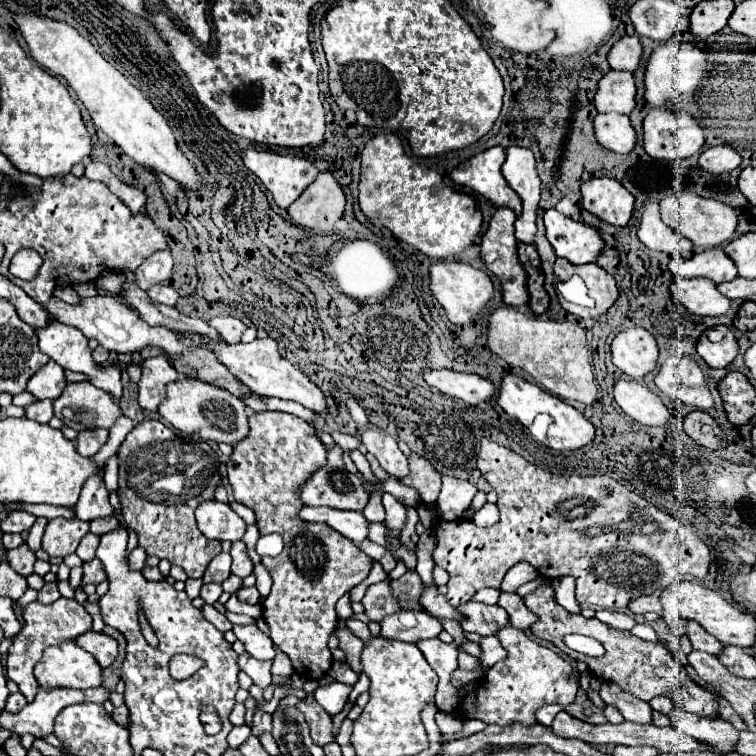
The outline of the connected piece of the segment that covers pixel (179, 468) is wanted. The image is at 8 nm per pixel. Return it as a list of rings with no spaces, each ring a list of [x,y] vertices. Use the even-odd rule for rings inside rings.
[[[144,420],[122,442],[118,450],[118,460],[118,498],[122,506],[122,517],[138,534],[138,546],[142,546],[148,556],[166,558],[170,560],[170,564],[184,568],[190,578],[202,578],[210,560],[220,554],[220,542],[208,540],[196,528],[194,510],[200,502],[214,498],[216,482],[220,482],[220,460],[216,450],[202,440],[180,440],[170,428],[166,428],[158,420]]]

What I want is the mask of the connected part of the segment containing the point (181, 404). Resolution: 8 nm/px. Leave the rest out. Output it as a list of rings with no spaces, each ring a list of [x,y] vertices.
[[[178,378],[168,384],[168,398],[160,404],[158,412],[166,418],[176,430],[184,434],[198,434],[202,440],[224,442],[236,446],[248,434],[248,414],[242,400],[232,396],[222,388],[214,388],[210,384],[202,384],[188,378]]]

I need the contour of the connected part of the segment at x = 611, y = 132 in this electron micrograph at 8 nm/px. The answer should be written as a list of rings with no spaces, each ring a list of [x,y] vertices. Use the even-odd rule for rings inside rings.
[[[598,114],[594,118],[594,130],[598,142],[612,152],[628,154],[636,144],[636,130],[632,128],[628,116]]]

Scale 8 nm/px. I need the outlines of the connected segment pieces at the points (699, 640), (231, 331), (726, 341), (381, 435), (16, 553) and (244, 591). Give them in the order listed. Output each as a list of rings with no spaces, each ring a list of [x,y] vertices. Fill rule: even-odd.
[[[688,622],[688,624],[686,624],[686,630],[688,630],[688,638],[690,638],[690,642],[692,642],[692,646],[694,646],[696,650],[720,654],[722,642],[718,642],[714,636],[710,636],[708,632],[704,632],[704,628],[700,628],[700,624]]]
[[[218,316],[218,318],[212,318],[208,324],[214,326],[214,328],[222,334],[222,338],[224,338],[228,344],[240,342],[242,332],[248,328],[242,320],[234,318],[234,316]]]
[[[716,326],[716,330],[720,330],[724,336],[720,342],[710,342],[706,338],[706,334],[700,336],[698,340],[698,354],[704,358],[704,362],[712,368],[726,368],[736,356],[738,356],[738,342],[734,338],[734,334],[730,332],[730,328],[726,326]]]
[[[364,430],[362,444],[370,454],[376,456],[380,466],[394,478],[402,478],[408,474],[406,456],[400,452],[396,440],[382,430]]]
[[[22,544],[20,548],[16,550],[8,550],[8,564],[22,576],[28,576],[34,572],[34,562],[36,562],[36,556],[30,552],[30,548],[26,544]]]
[[[252,586],[252,588],[240,588],[238,590],[238,600],[240,602],[248,602],[248,604],[258,604],[258,598],[260,598],[260,594],[258,594],[258,590]]]

